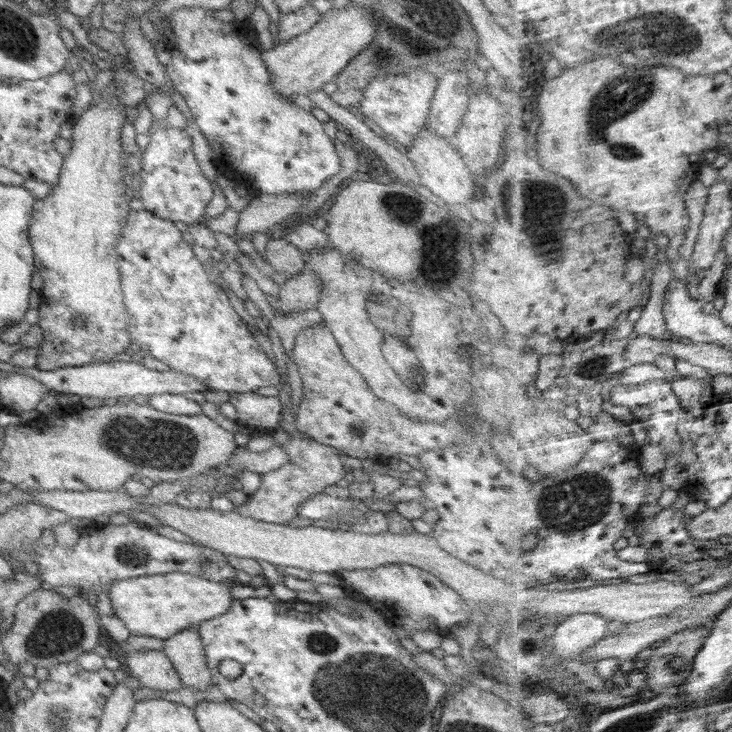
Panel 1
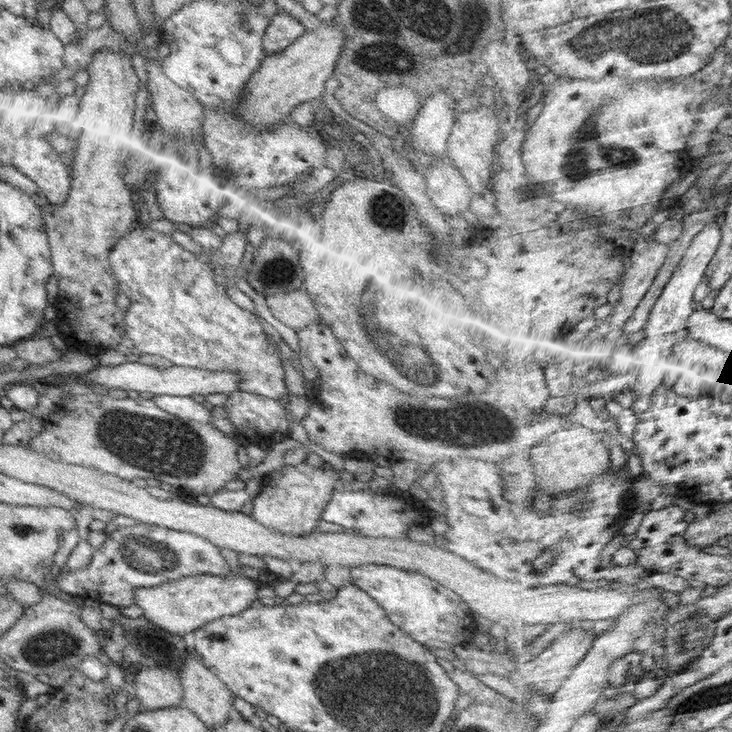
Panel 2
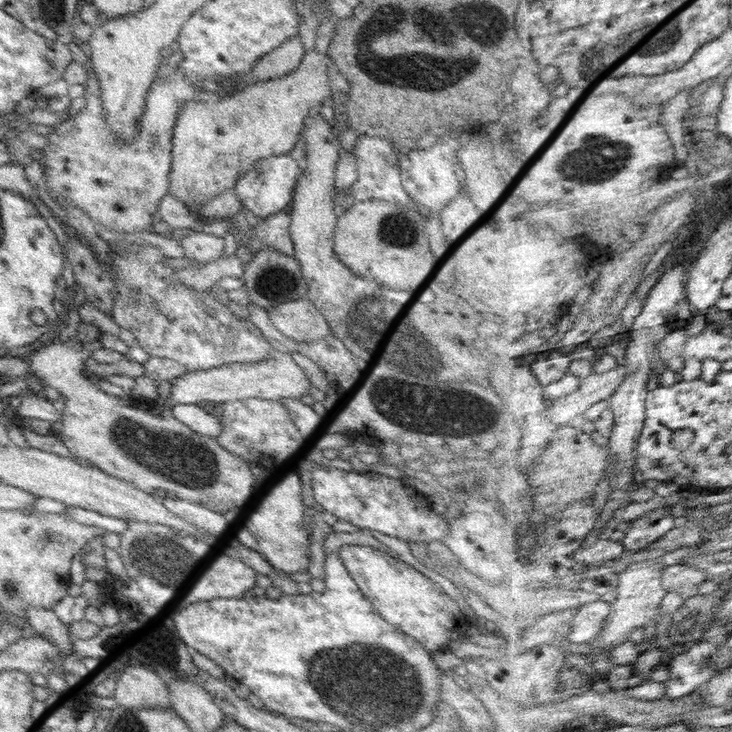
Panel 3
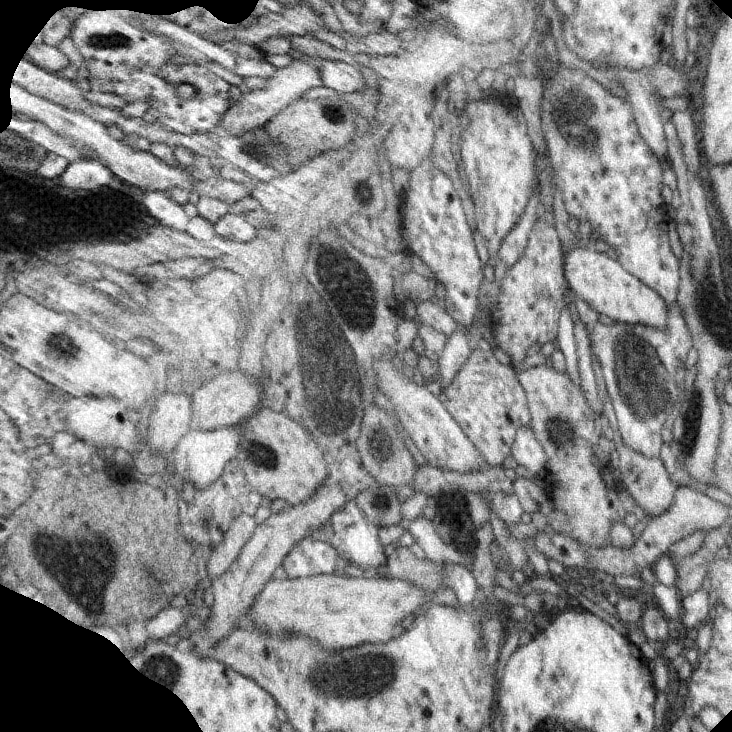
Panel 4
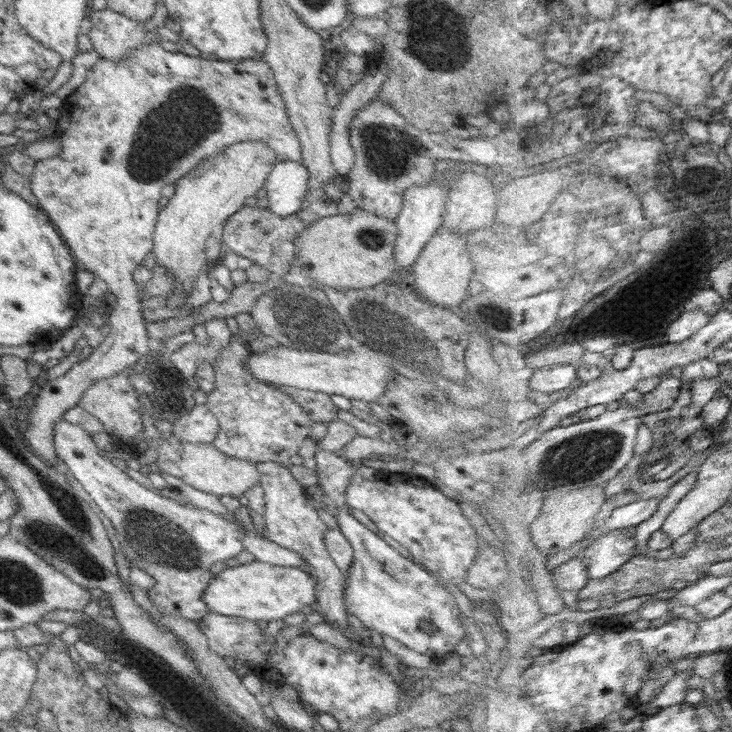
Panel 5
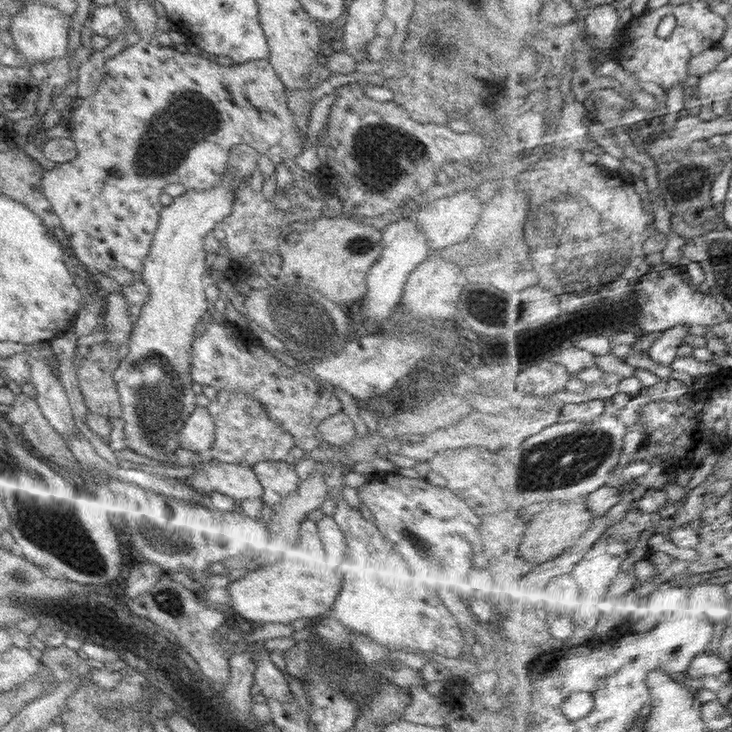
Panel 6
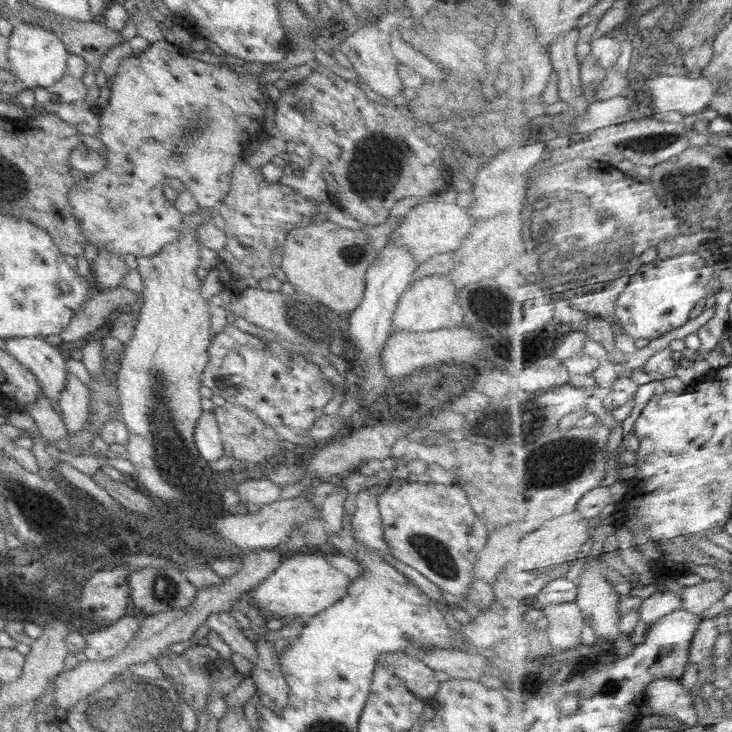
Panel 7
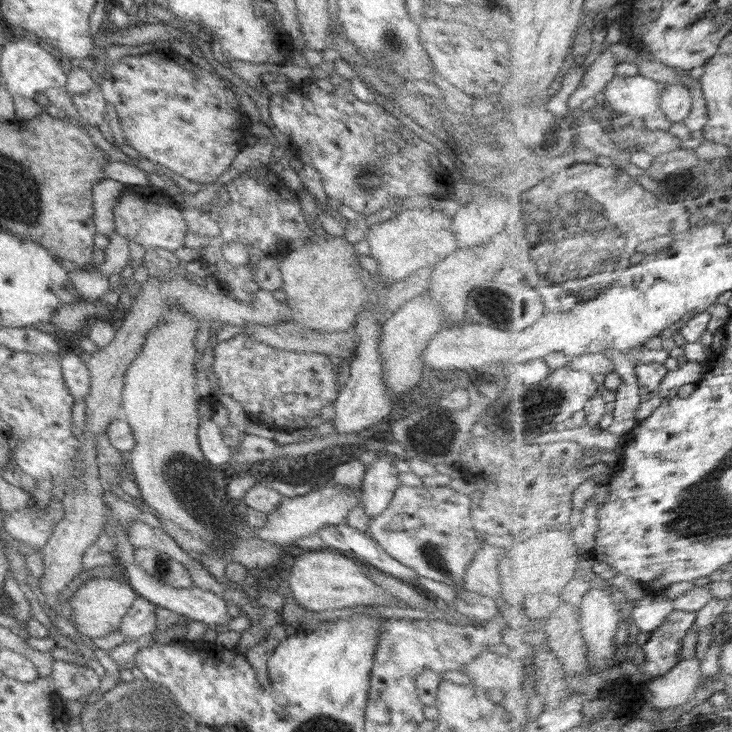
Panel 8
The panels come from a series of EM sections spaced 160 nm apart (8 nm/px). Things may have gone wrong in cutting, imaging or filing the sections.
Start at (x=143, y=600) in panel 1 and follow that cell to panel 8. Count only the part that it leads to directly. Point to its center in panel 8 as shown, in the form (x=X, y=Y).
(x=321, y=581)

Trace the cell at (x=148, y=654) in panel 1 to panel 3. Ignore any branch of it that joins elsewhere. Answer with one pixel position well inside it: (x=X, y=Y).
(x=138, y=688)

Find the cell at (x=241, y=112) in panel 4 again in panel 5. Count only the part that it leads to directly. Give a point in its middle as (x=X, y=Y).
(x=612, y=552)

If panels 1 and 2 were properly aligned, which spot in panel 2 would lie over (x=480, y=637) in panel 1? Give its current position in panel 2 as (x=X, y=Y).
(x=484, y=639)

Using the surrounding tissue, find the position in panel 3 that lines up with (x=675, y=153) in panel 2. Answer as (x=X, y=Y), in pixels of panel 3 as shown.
(x=672, y=149)

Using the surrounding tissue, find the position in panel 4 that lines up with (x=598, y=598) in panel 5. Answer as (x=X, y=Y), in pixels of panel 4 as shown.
(x=355, y=38)

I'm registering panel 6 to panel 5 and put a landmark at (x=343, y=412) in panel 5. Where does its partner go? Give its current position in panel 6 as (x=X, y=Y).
(x=339, y=411)

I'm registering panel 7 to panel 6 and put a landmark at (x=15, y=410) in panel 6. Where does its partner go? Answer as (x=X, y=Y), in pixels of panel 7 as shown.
(x=19, y=411)

